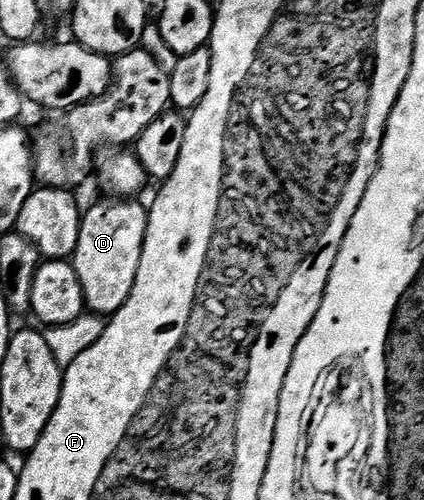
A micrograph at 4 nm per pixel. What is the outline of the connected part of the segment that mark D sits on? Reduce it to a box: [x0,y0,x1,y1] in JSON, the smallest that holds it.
[71,199,149,315]

